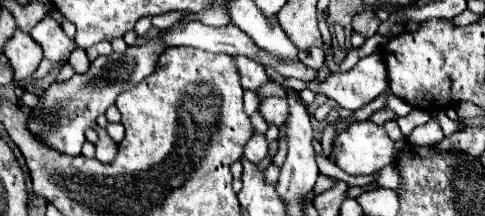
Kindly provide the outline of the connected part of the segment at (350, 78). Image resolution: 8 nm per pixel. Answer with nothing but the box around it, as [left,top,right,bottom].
[309,54,387,110]

